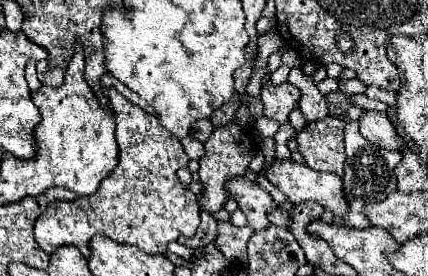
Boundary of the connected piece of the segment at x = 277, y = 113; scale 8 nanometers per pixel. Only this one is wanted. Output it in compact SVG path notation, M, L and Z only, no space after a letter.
M271 82L261 86L261 100L265 104L265 116L285 124L289 122L289 112L299 104L299 88L291 86L289 82L281 86L273 86Z

